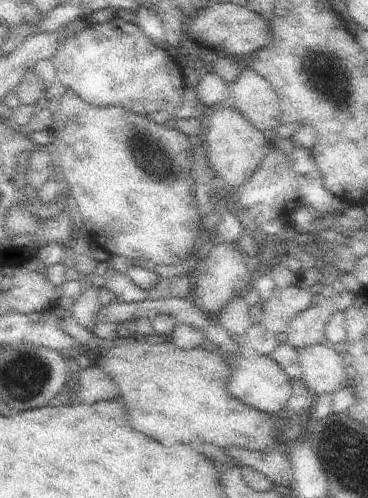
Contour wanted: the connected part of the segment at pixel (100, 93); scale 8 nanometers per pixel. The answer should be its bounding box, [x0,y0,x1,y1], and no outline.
[50,17,184,119]

